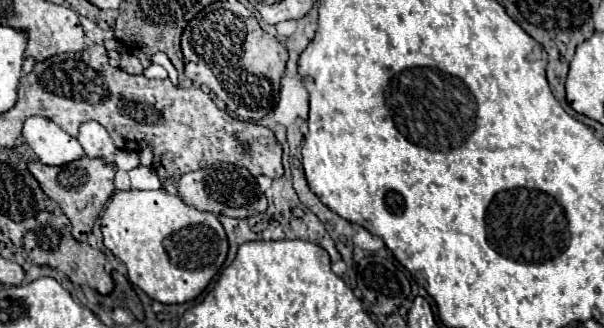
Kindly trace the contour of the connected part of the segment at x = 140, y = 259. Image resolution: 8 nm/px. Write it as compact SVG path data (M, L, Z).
M166 189L158 191L116 191L102 215L104 245L124 261L130 281L140 287L148 297L160 303L186 303L194 301L220 271L228 255L228 237L214 213L198 211L186 205L180 197L170 195Z

